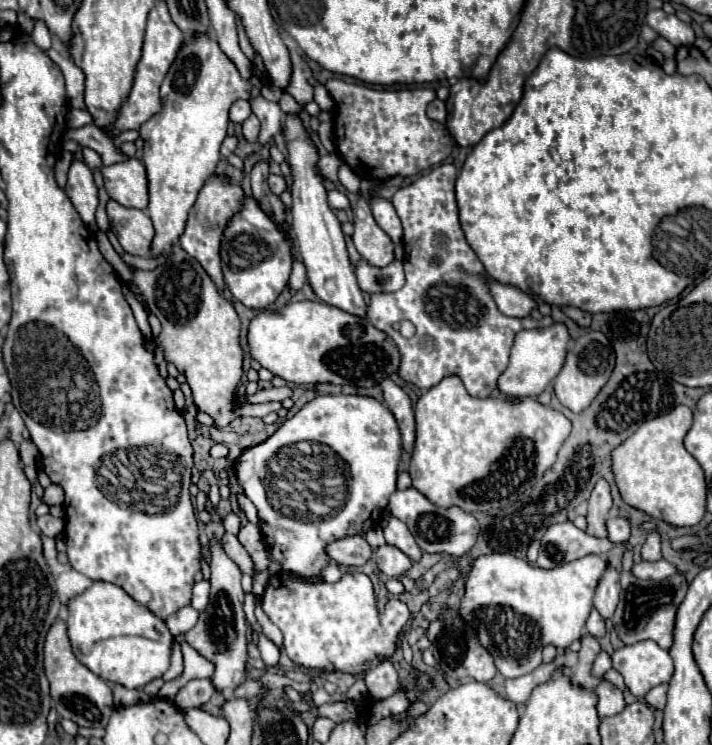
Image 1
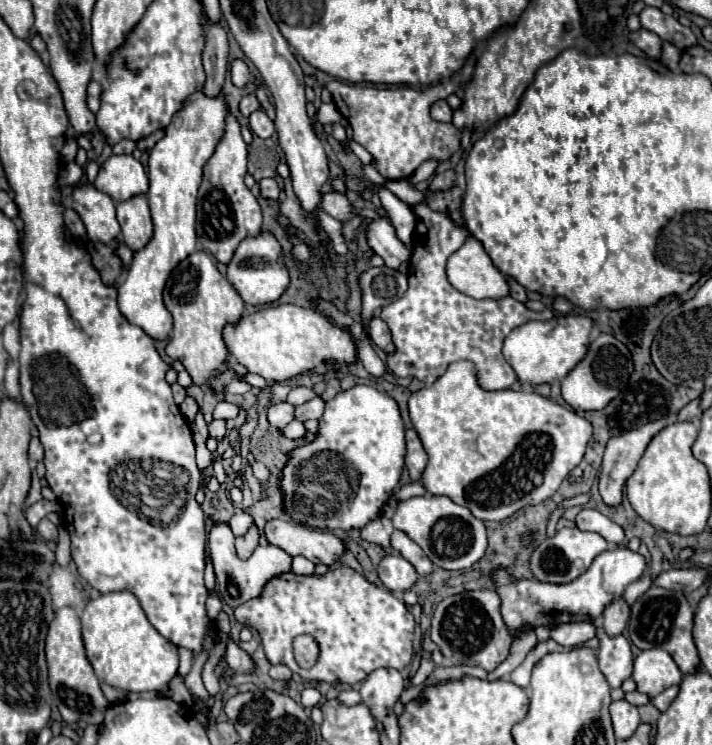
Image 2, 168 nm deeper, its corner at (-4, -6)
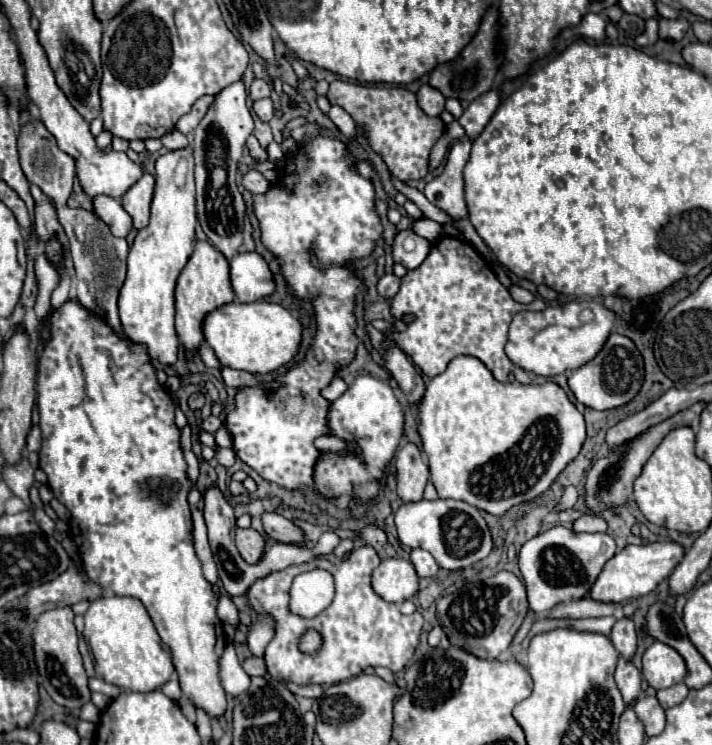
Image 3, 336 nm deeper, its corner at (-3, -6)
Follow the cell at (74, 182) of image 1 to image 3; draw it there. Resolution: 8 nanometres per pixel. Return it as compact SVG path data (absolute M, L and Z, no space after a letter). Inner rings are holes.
M96 195L92 197L92 213L98 215L116 237L126 237L132 229L130 215L122 209L122 205L108 197L108 195Z

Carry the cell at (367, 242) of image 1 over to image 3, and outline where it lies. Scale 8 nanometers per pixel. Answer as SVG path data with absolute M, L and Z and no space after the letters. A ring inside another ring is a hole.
M410 229L398 231L394 237L394 243L392 243L394 263L404 265L406 269L418 267L422 263L422 259L426 259L428 251L430 251L430 241L418 237Z

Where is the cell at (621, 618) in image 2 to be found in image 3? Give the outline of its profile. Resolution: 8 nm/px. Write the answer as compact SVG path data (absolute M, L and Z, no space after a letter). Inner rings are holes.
M622 617L614 623L612 633L610 633L610 641L614 643L616 651L622 657L632 659L632 655L636 651L636 631L634 631L634 623L630 617Z

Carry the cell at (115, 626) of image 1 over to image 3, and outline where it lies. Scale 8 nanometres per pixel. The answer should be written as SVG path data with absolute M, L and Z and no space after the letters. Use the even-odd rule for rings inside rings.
M134 597L94 599L84 615L84 637L94 653L96 675L120 689L148 693L170 681L176 671L170 649L162 647L146 607Z

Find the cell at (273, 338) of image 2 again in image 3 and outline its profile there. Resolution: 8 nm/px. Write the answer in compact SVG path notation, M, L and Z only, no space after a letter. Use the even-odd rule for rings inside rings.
M266 301L230 303L212 311L204 321L204 339L214 349L222 367L244 369L248 373L274 373L290 363L302 343L302 323L286 307Z

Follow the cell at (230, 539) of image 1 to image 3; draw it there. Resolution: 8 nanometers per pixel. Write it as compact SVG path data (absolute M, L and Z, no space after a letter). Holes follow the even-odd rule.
M236 529L236 547L244 561L256 563L264 553L264 537L256 529Z

